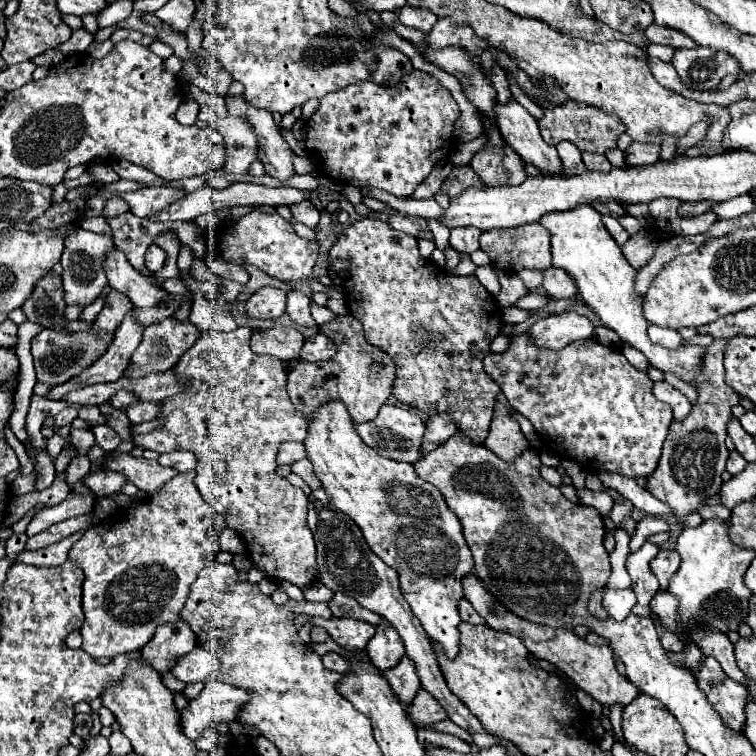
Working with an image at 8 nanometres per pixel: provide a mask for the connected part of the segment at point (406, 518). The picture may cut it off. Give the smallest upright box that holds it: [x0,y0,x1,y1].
[303,400,473,658]

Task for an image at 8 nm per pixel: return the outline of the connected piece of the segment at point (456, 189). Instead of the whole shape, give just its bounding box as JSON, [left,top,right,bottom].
[441,166,485,198]

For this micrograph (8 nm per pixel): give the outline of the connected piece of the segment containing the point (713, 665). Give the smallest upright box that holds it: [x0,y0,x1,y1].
[699,656,751,732]

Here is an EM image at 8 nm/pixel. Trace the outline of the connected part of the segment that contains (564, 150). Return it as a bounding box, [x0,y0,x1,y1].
[557,142,585,174]

